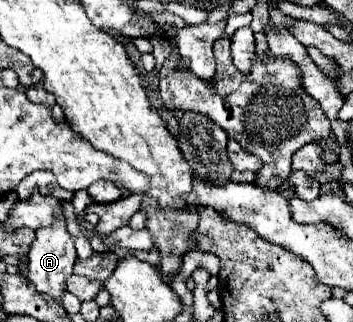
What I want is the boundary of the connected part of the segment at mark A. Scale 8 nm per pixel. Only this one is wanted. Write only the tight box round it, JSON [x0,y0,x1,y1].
[27,212,77,300]

